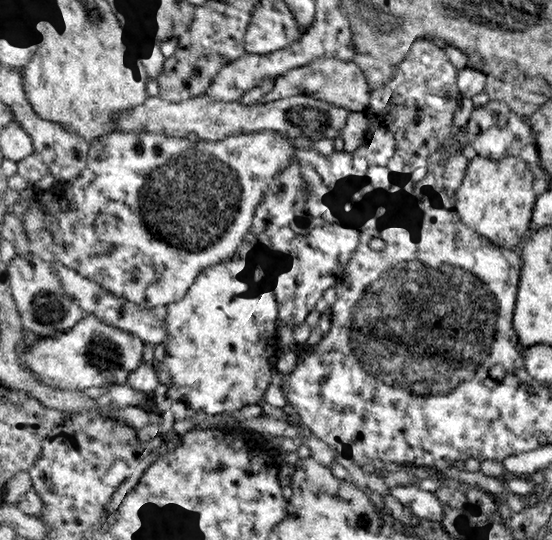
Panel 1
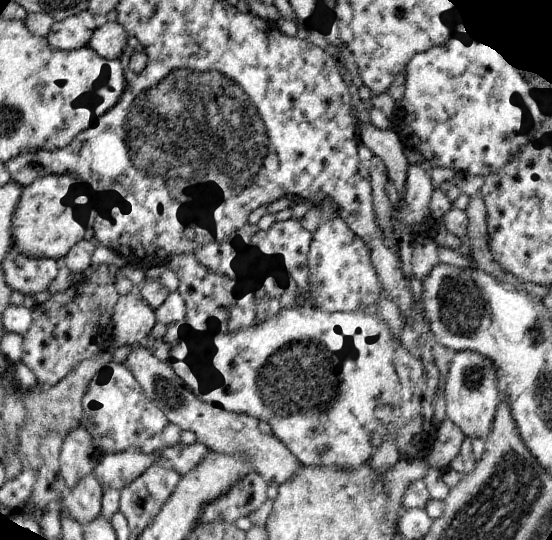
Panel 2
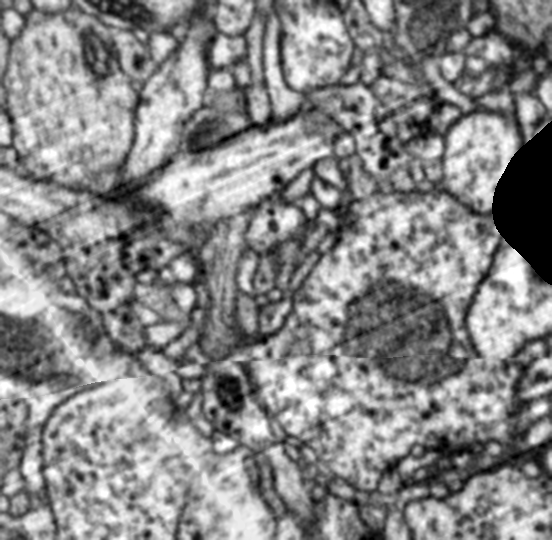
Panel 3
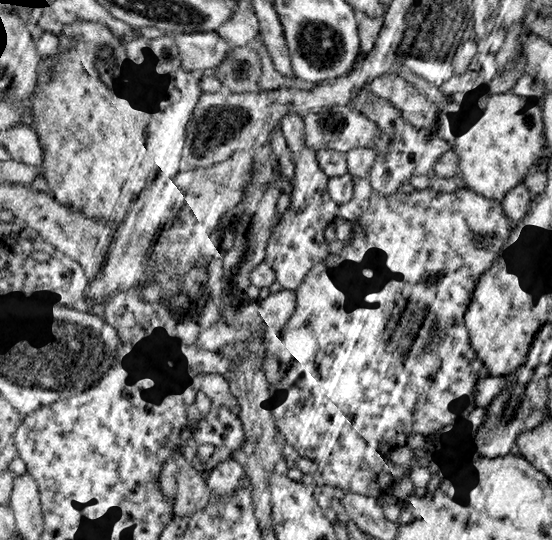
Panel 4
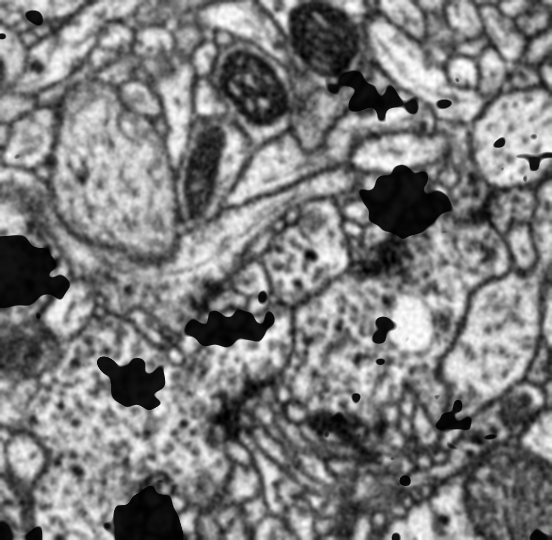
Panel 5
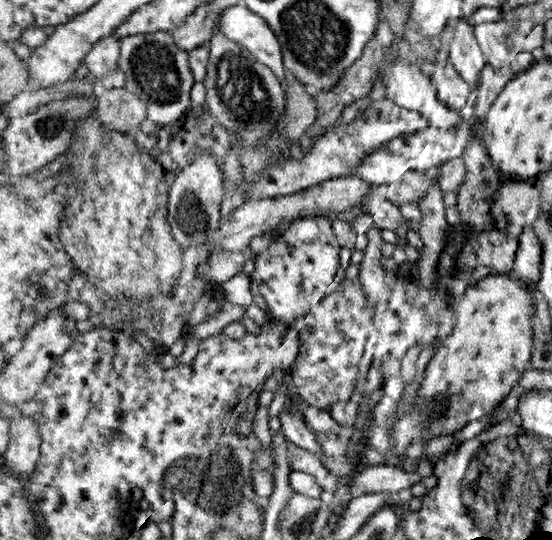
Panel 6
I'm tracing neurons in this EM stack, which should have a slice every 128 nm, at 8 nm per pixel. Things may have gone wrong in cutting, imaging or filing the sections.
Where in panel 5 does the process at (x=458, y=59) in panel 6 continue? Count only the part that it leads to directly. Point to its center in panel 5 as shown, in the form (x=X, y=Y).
(x=463, y=15)

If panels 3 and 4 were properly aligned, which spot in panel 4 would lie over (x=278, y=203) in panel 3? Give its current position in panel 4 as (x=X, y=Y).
(x=288, y=198)

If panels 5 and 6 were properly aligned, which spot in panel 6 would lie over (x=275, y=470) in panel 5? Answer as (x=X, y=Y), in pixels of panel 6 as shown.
(x=282, y=462)

